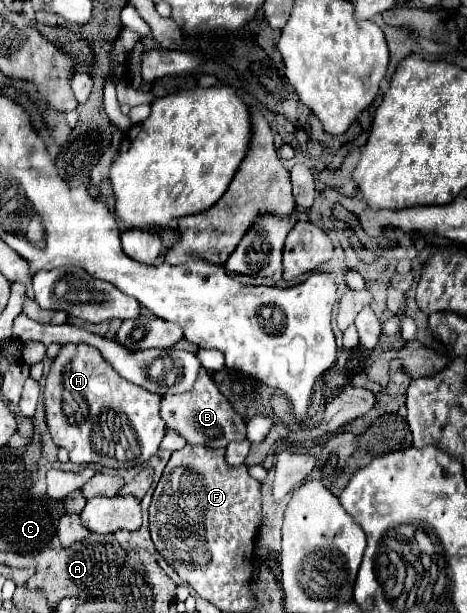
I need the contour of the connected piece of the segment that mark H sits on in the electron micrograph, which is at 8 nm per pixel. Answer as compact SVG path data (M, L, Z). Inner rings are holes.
M61 345L43 389L43 405L45 405L45 419L51 433L51 439L57 447L65 447L73 463L99 463L111 469L129 469L135 465L145 463L151 459L161 439L165 437L165 425L159 417L159 403L161 397L149 393L143 387L127 383L117 371L93 349L91 345Z

